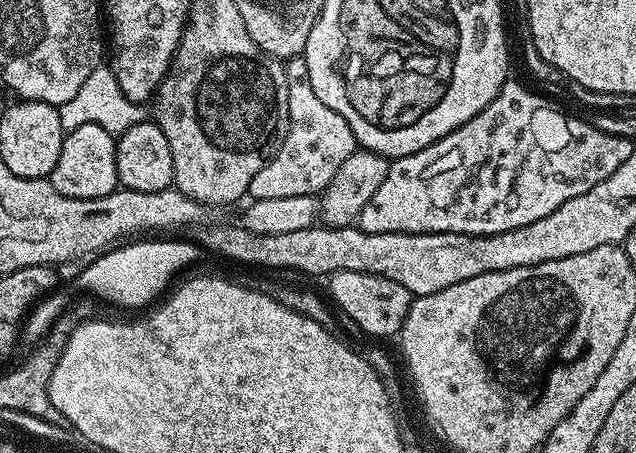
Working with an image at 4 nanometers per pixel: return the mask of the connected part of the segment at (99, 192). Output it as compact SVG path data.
M83 124L68 131L61 145L59 160L48 176L50 184L63 196L72 198L98 198L118 189L117 138L99 128L99 124Z

